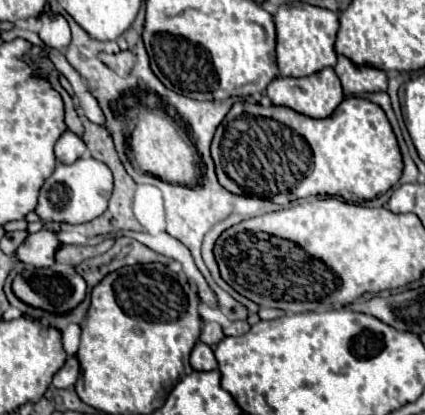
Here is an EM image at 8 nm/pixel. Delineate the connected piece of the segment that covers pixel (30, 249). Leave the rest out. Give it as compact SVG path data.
M40 230L36 234L30 234L24 240L24 244L20 244L16 254L24 264L42 268L42 266L52 266L54 264L54 254L58 252L60 246L62 246L62 242L58 240L56 232Z

